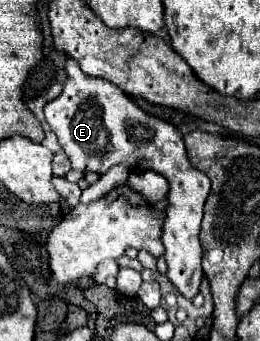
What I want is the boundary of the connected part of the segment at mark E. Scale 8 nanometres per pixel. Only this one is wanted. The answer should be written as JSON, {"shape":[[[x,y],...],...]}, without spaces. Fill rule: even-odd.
{"shape":[[[72,58],[66,60],[64,72],[64,90],[58,98],[44,106],[46,122],[58,136],[58,142],[70,158],[74,170],[104,174],[108,168],[112,168],[112,164],[128,164],[130,170],[154,170],[170,182],[162,230],[162,242],[166,248],[164,258],[168,264],[166,276],[184,298],[192,300],[198,294],[204,276],[200,264],[202,246],[198,240],[198,232],[204,202],[210,192],[208,176],[190,164],[182,134],[176,126],[144,112],[136,104],[136,100],[130,98],[124,90],[116,88],[116,84],[86,76]]]}

